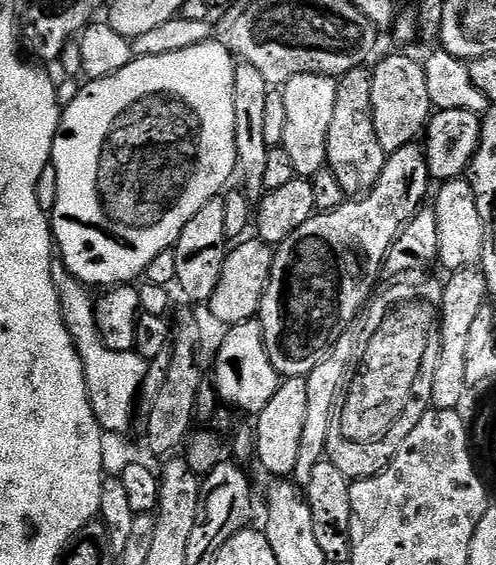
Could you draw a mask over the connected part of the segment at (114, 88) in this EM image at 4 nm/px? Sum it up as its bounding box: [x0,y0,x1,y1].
[52,38,238,290]

